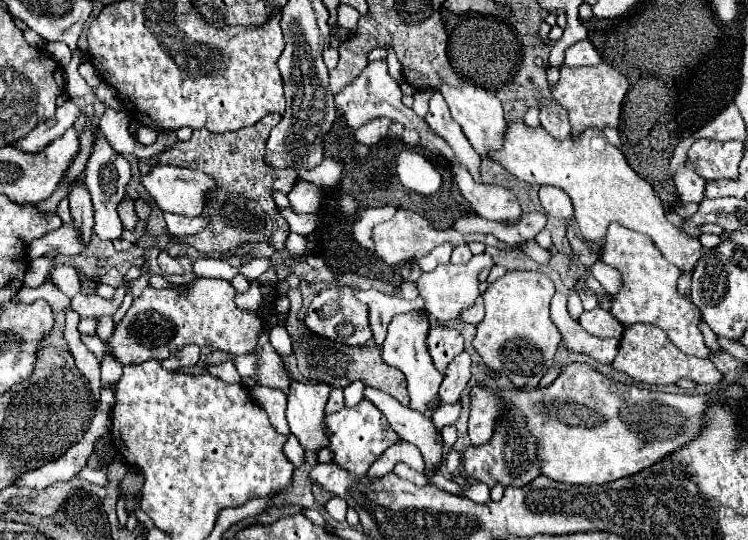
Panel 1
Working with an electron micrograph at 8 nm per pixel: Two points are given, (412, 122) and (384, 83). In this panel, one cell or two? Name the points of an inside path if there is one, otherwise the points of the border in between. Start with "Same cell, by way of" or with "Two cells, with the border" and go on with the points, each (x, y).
Same cell, by way of (402, 108)

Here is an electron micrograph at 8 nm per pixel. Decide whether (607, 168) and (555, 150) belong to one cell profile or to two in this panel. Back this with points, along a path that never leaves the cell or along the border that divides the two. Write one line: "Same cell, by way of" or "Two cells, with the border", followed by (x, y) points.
Same cell, by way of (578, 172)

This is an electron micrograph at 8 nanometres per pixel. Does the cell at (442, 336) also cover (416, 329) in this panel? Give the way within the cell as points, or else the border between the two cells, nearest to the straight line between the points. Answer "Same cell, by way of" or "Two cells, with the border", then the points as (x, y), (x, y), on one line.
Two cells, with the border (430, 325), (426, 340), (427, 349), (437, 371), (444, 374)

